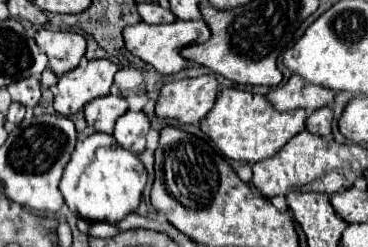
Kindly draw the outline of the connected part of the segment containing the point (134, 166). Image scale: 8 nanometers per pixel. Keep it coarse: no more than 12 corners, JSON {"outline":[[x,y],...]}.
{"outline":[[91,133],[59,189],[87,221],[119,223],[139,207],[137,155]]}

